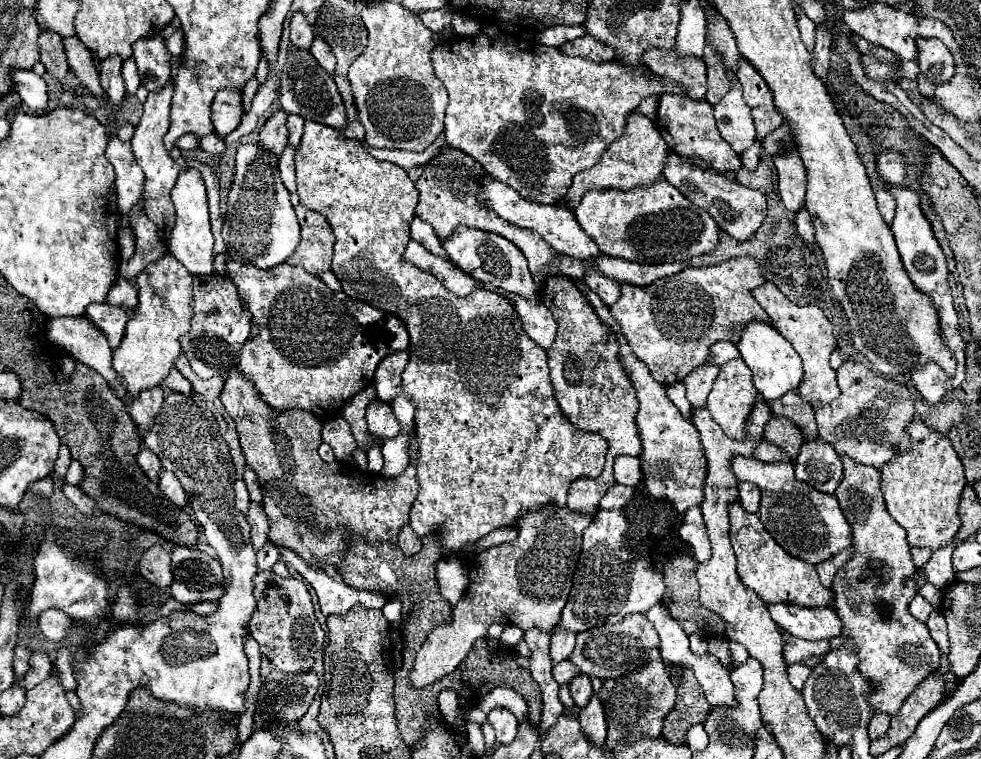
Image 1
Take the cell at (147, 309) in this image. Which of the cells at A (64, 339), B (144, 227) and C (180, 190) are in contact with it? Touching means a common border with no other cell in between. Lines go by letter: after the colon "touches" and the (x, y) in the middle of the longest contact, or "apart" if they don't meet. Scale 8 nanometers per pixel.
A: touches (117, 377)
B: touches (147, 265)
C: touches (180, 262)

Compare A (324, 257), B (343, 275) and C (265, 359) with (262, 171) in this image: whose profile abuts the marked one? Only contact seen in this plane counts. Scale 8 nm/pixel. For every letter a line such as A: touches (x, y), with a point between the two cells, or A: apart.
A: touches (299, 233)
B: touches (294, 171)
C: touches (256, 264)

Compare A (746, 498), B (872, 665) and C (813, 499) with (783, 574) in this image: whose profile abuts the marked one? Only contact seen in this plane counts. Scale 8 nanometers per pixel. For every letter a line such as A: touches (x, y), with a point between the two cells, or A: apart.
A: touches (745, 509)
B: touches (832, 596)
C: touches (779, 544)

